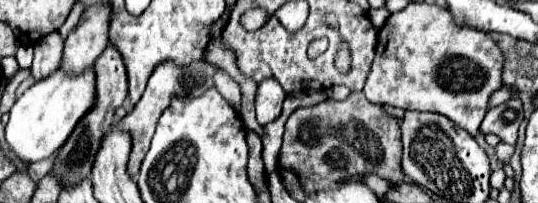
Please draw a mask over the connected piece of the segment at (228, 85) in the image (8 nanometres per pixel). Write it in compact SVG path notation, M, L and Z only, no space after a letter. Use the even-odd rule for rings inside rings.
M223 68L215 70L213 80L215 80L215 88L223 94L223 98L239 112L239 108L241 108L241 90L239 90L239 84Z

